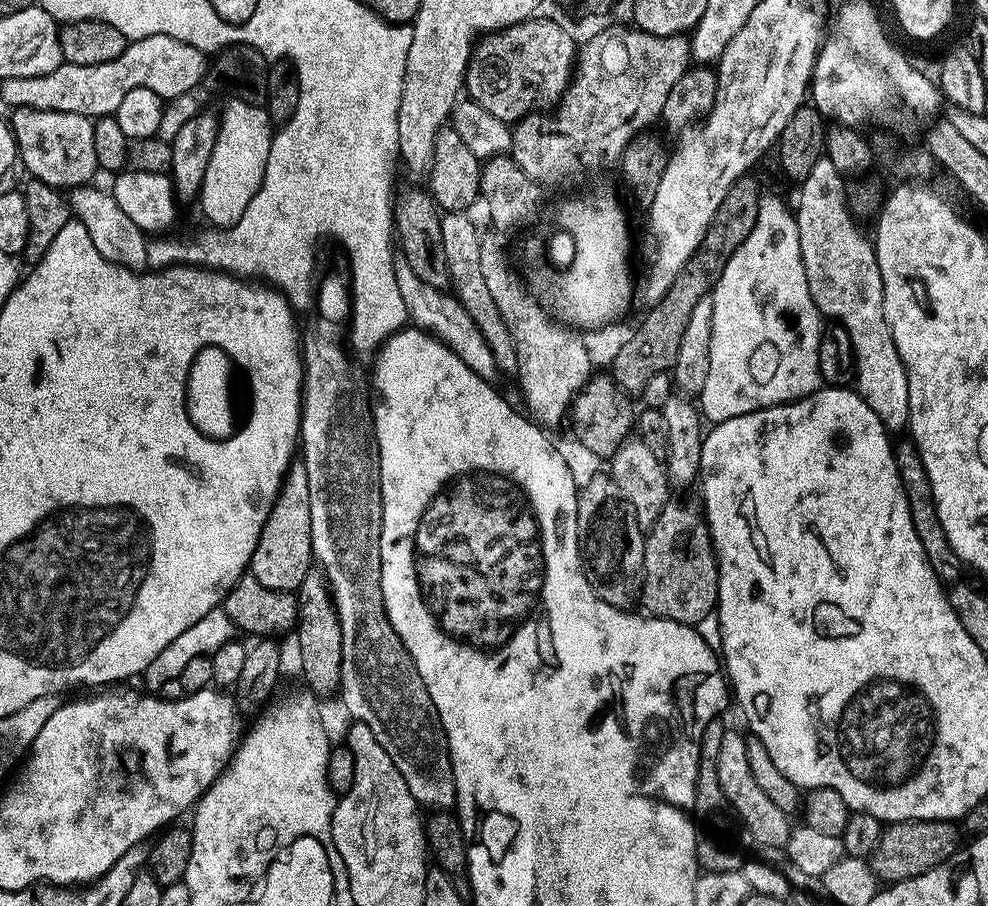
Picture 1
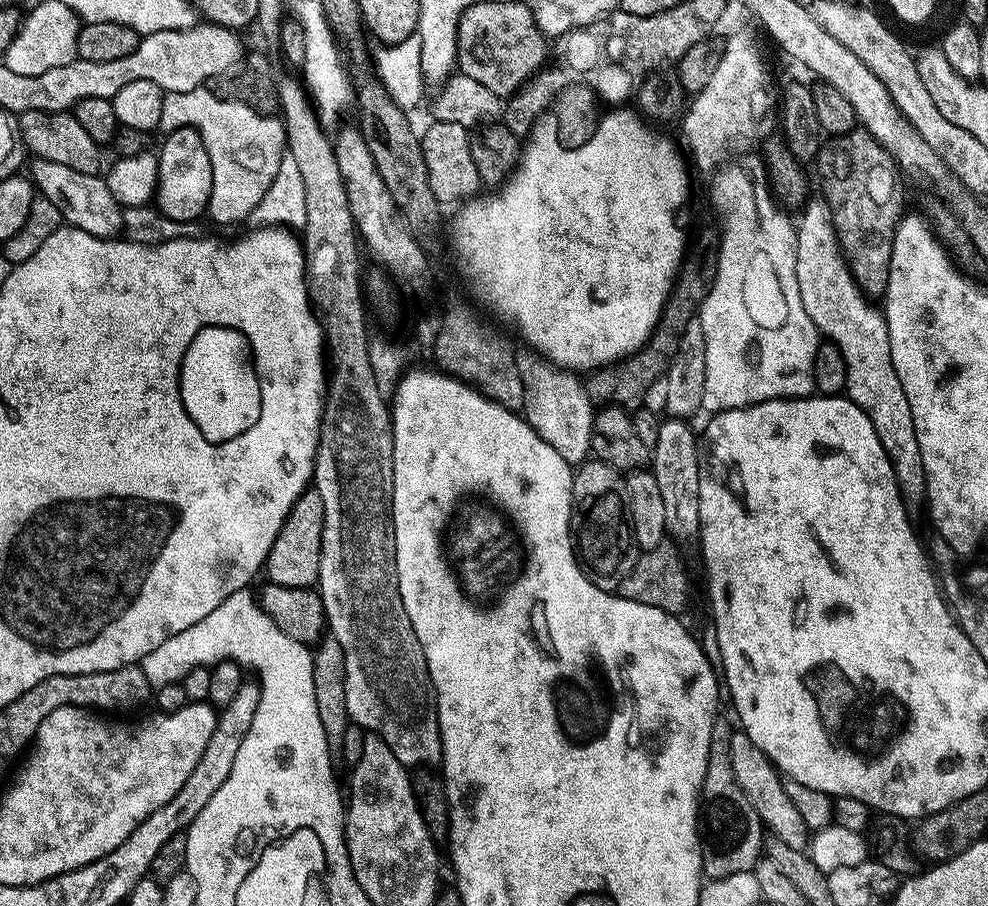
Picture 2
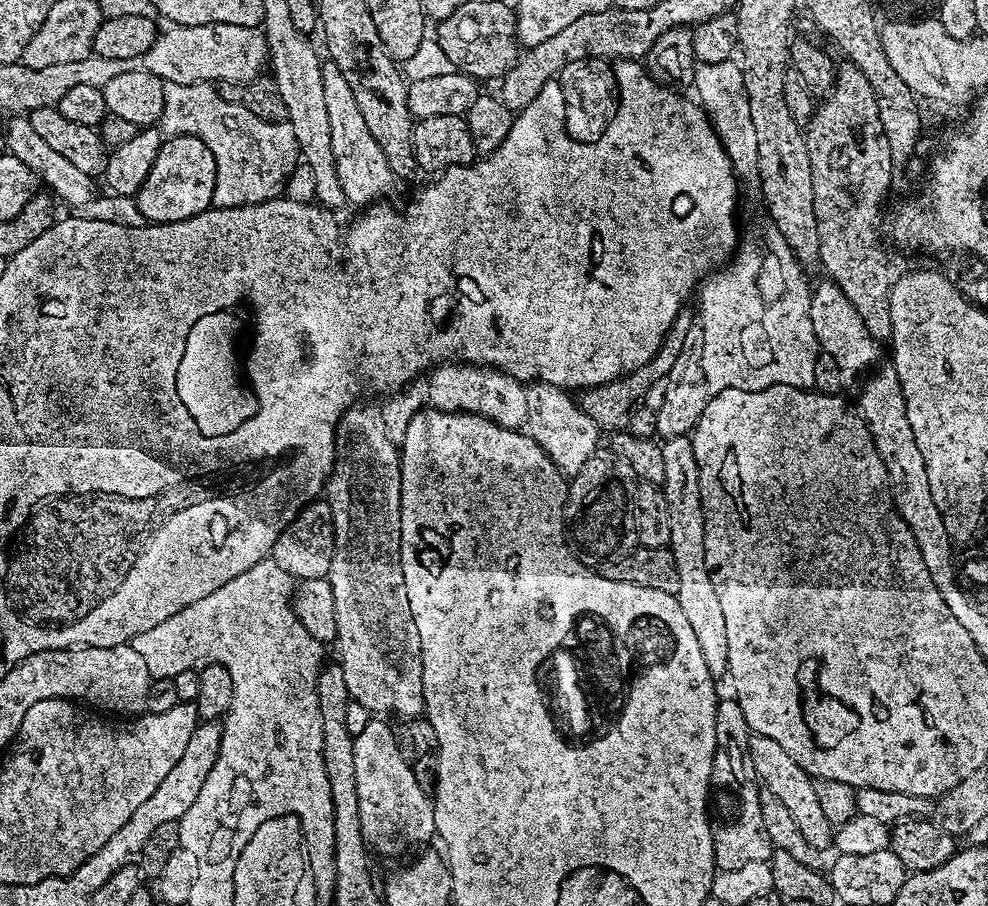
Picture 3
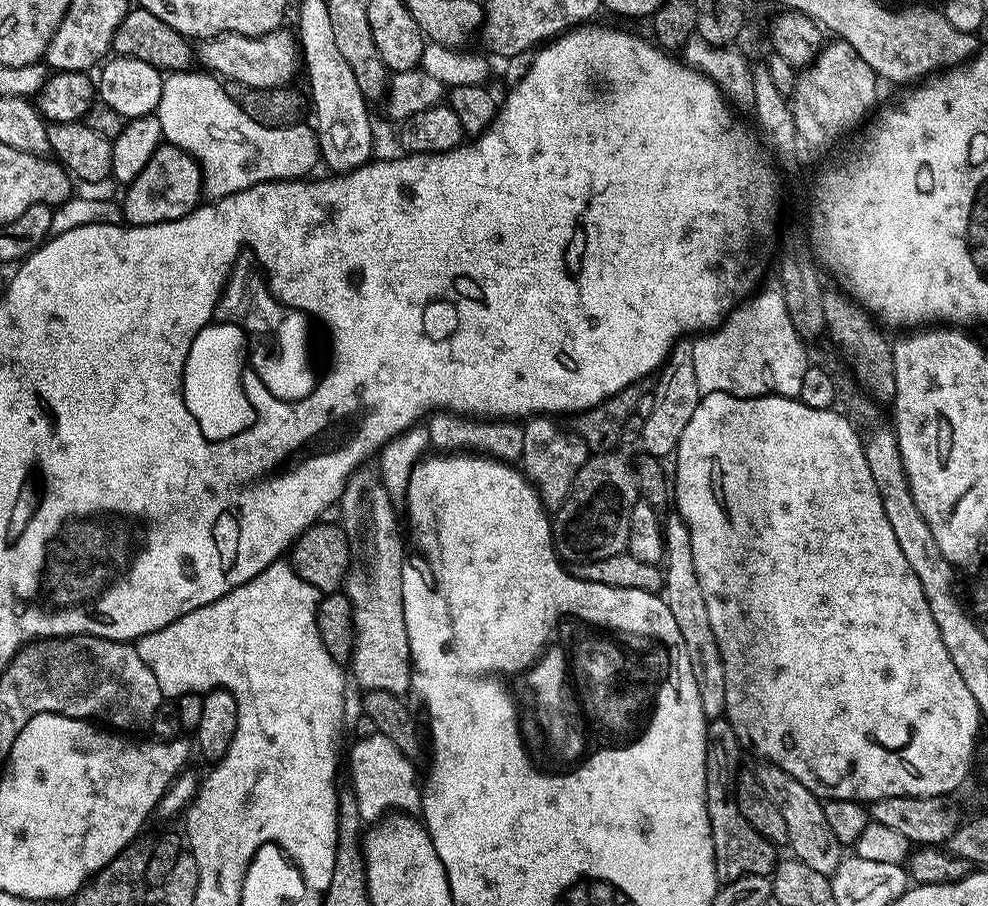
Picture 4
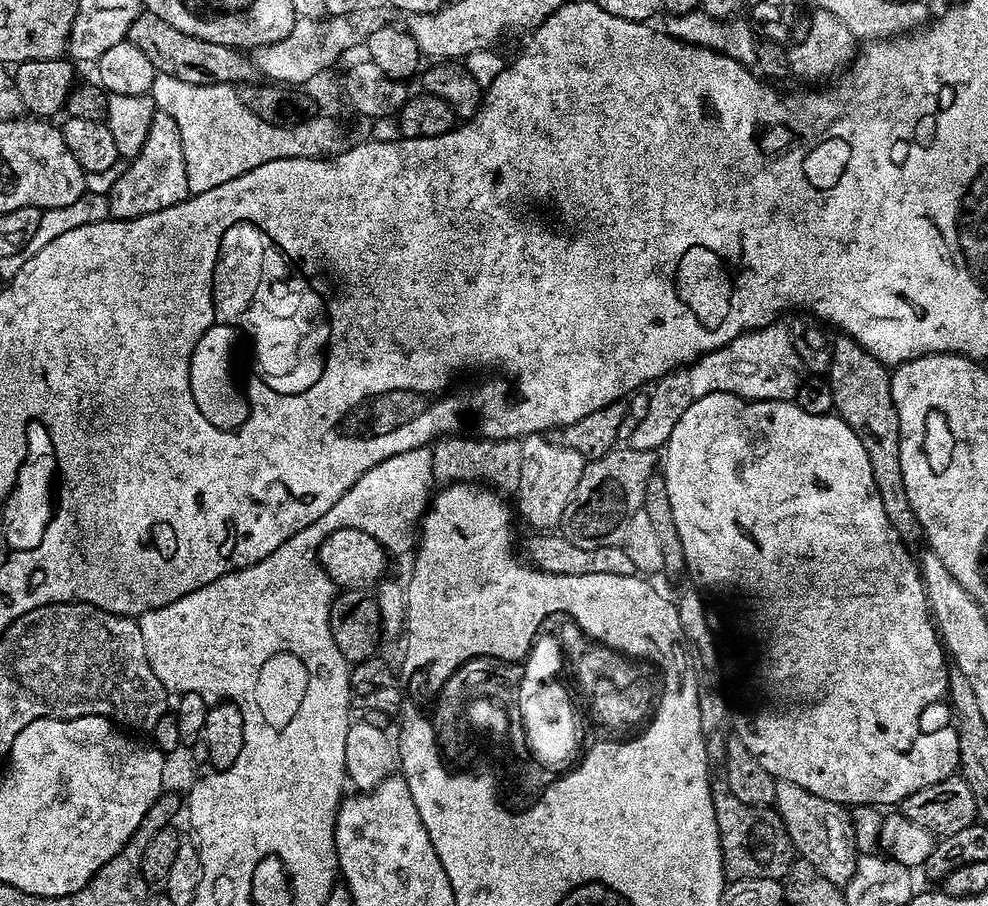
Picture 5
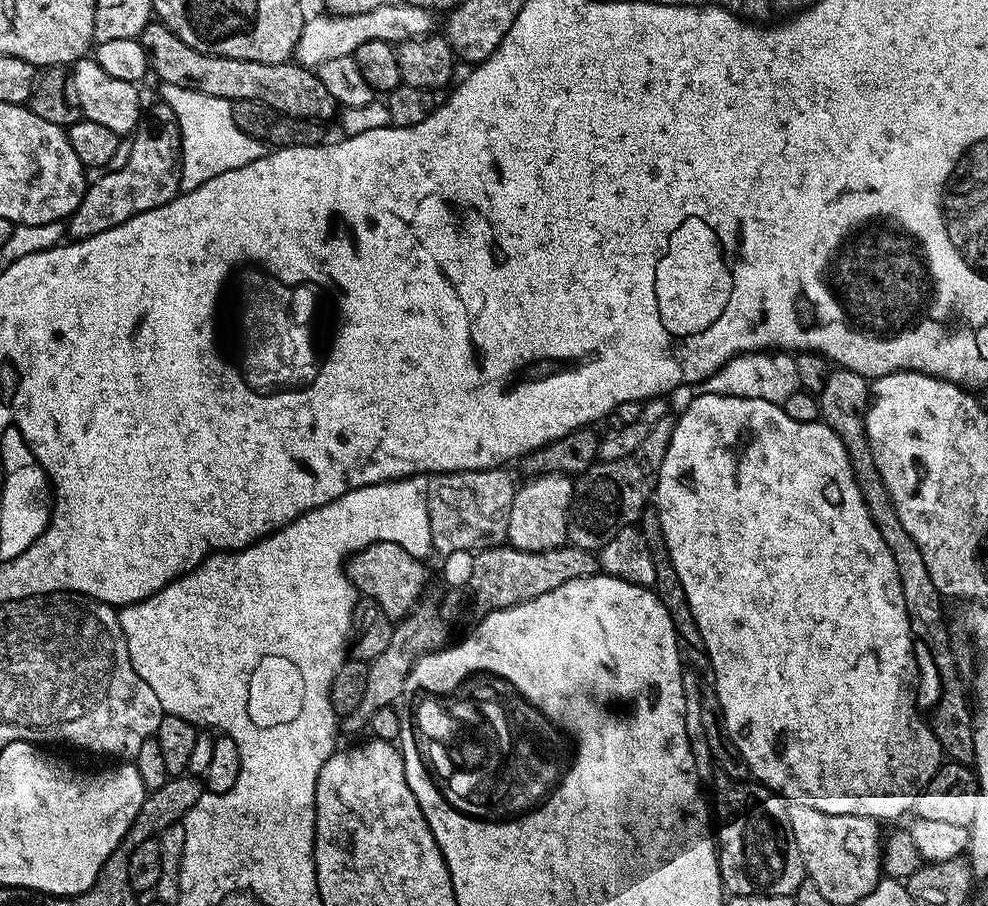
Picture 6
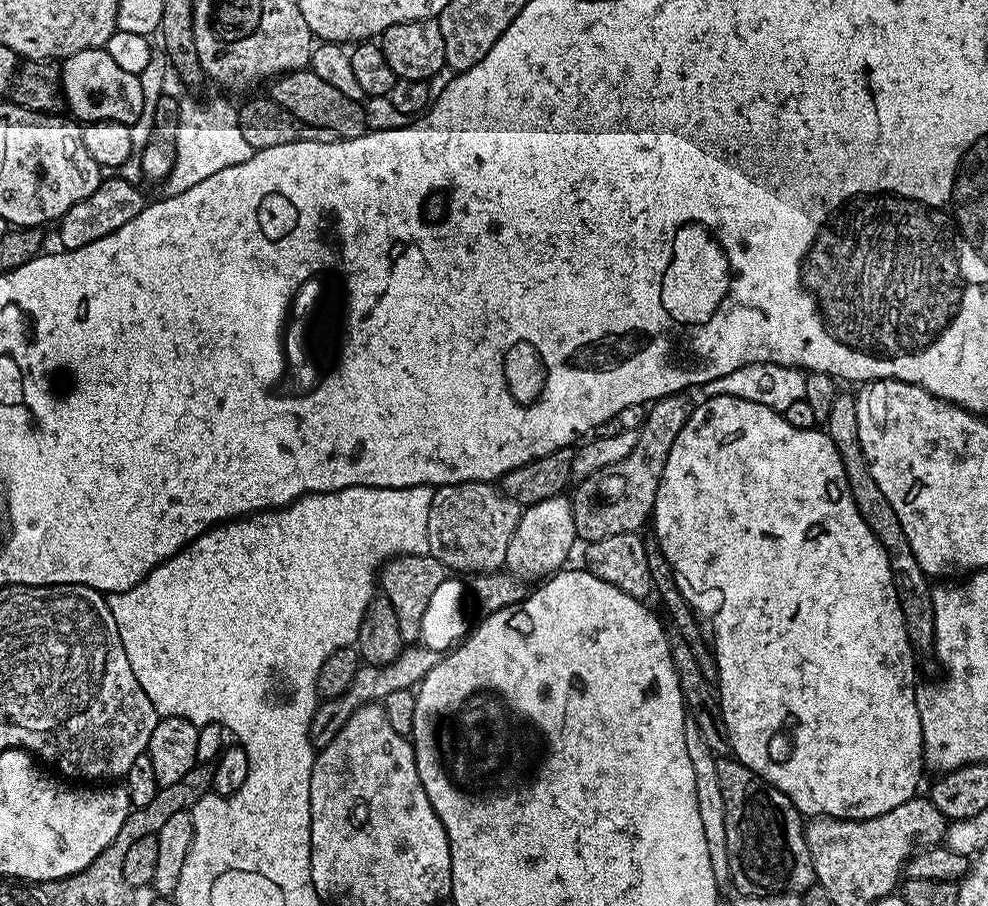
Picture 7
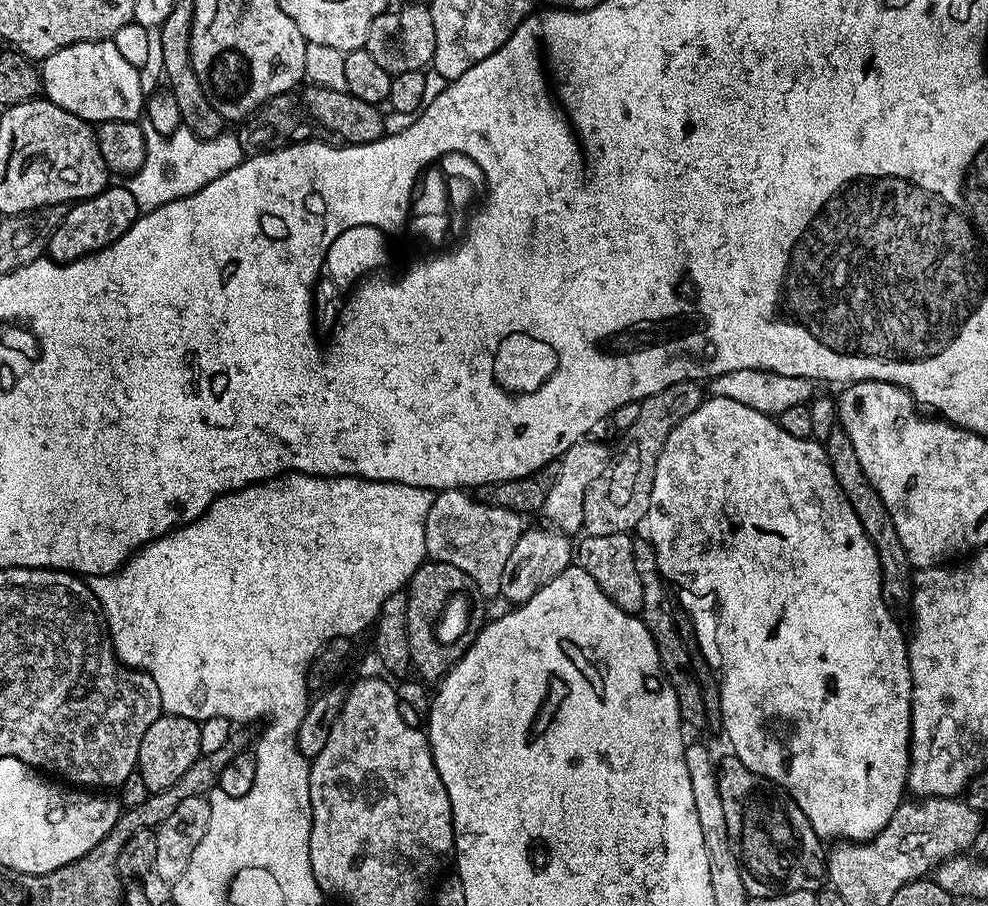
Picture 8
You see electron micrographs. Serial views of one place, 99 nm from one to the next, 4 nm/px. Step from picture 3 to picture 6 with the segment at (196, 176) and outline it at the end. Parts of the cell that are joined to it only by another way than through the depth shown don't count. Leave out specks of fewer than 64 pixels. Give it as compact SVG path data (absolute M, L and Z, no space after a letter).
M156 102L149 112L147 109L146 120L149 124L137 127L131 137L128 161L117 172L108 170L97 175L100 177L85 187L82 202L66 220L66 232L72 240L102 234L132 216L169 204L180 192L180 127L176 125L174 110L168 104Z

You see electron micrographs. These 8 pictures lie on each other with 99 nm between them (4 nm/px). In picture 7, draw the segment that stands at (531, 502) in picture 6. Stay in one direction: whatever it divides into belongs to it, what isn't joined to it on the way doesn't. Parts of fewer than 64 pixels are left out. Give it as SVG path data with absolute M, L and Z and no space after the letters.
M561 494L537 504L529 504L521 511L514 538L510 538L510 546L506 546L507 571L524 582L547 578L567 565L564 563L567 562L575 544L578 544L578 537L572 502L567 495Z

